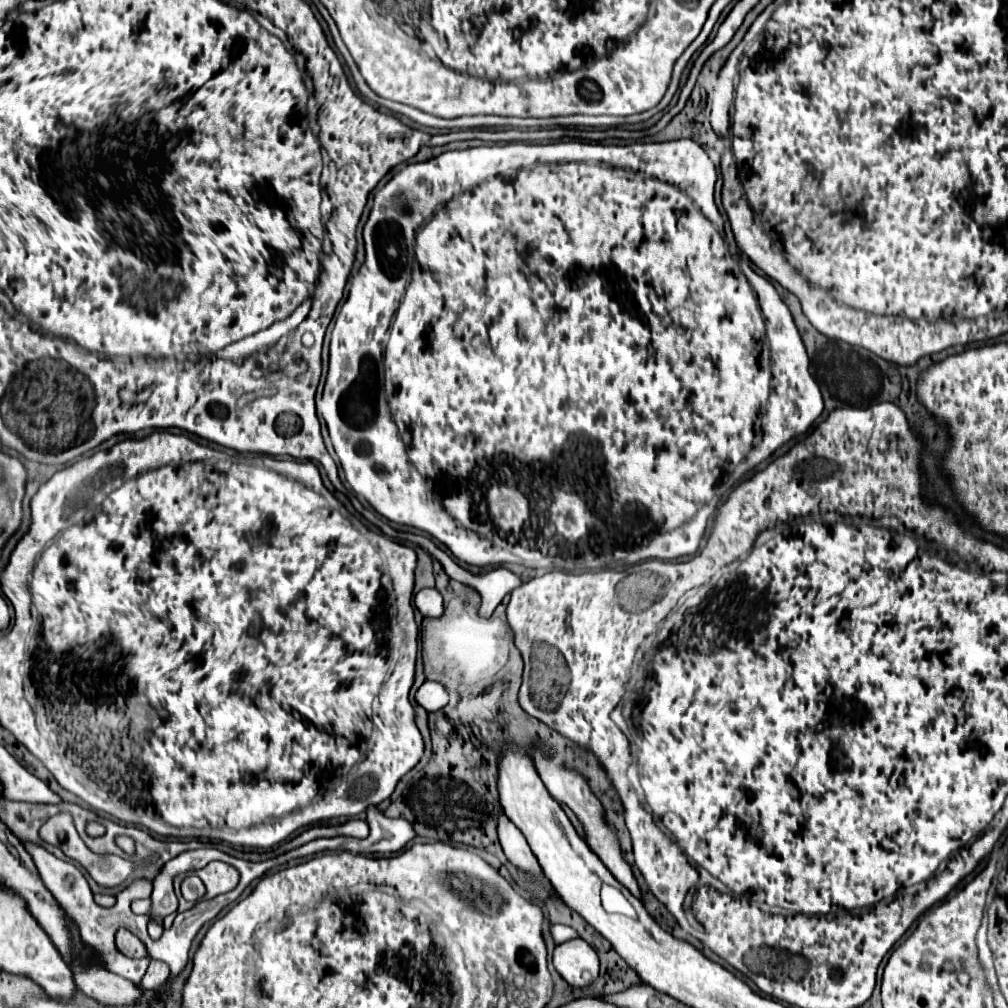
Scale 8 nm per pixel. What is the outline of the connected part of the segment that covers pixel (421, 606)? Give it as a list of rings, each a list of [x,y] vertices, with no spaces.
[[[424,588],[414,595],[414,605],[424,617],[440,617],[444,607],[442,607],[442,597],[436,588]]]

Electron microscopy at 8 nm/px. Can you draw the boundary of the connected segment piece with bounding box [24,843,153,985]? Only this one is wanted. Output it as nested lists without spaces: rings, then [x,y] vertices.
[[[24,843],[24,847],[32,855],[32,859],[34,859],[38,871],[40,871],[40,877],[42,877],[44,885],[52,891],[52,895],[58,899],[58,903],[64,907],[64,911],[72,917],[72,921],[76,921],[76,925],[80,929],[82,941],[86,941],[88,945],[92,945],[94,949],[98,949],[104,965],[112,973],[116,973],[116,975],[120,975],[124,979],[130,979],[132,983],[138,985],[142,981],[146,969],[148,969],[148,959],[130,959],[124,953],[120,953],[118,947],[116,947],[114,935],[116,935],[116,931],[120,927],[128,929],[128,921],[136,921],[136,915],[131,910],[131,902],[138,898],[150,897],[153,890],[153,883],[147,879],[138,879],[116,895],[116,904],[113,907],[98,907],[94,903],[94,899],[92,899],[92,891],[90,891],[90,885],[88,885],[84,873],[76,865],[54,857],[52,853],[48,853],[46,849],[42,849],[38,845]]]

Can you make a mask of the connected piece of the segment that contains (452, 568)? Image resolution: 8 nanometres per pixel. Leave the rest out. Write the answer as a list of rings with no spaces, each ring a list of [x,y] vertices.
[[[348,495],[348,497],[350,497],[350,501],[352,501],[352,505],[354,505],[354,509],[356,509],[360,515],[364,515],[364,517],[366,517],[370,523],[374,523],[376,527],[380,527],[384,535],[388,535],[388,537],[392,537],[392,539],[398,539],[398,541],[409,541],[415,545],[420,545],[420,547],[422,547],[424,551],[428,551],[428,553],[430,553],[434,559],[438,559],[438,561],[440,561],[440,565],[444,567],[446,575],[450,575],[450,577],[456,577],[456,581],[460,581],[460,583],[466,583],[466,585],[470,585],[470,587],[477,589],[480,597],[482,597],[482,603],[480,603],[478,610],[478,614],[482,617],[490,617],[490,615],[492,615],[492,611],[494,611],[494,609],[500,605],[500,601],[502,601],[502,599],[504,599],[504,597],[506,597],[506,595],[508,595],[512,589],[516,589],[516,587],[520,585],[520,577],[518,577],[518,575],[514,575],[512,571],[504,569],[504,567],[496,567],[496,569],[492,569],[492,571],[488,571],[488,573],[482,573],[482,575],[472,575],[470,571],[466,571],[466,569],[462,569],[458,563],[454,563],[450,555],[446,555],[446,552],[436,547],[436,545],[432,543],[430,537],[392,529],[392,527],[390,527],[390,525],[388,525],[388,523],[386,523],[382,517],[378,517],[376,513],[372,513],[372,511],[364,509],[364,507],[362,507],[362,503],[360,503],[360,501],[358,501],[354,495]]]

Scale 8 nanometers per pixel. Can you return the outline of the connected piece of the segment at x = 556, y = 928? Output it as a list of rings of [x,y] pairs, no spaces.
[[[552,925],[550,927],[550,935],[552,935],[554,943],[564,943],[568,939],[578,937],[578,933],[572,927],[568,927],[568,925]]]

